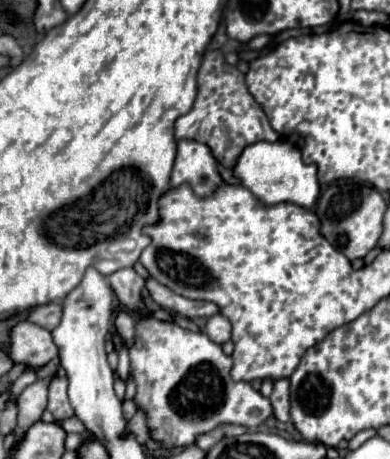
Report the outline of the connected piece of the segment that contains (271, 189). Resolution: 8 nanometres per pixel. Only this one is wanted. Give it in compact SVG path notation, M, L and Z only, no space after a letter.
M257 141L241 151L237 163L233 165L233 175L239 179L239 185L247 187L259 203L277 205L277 203L293 203L305 209L315 207L319 199L319 181L317 167L311 163L303 163L301 151L293 147L289 141Z

